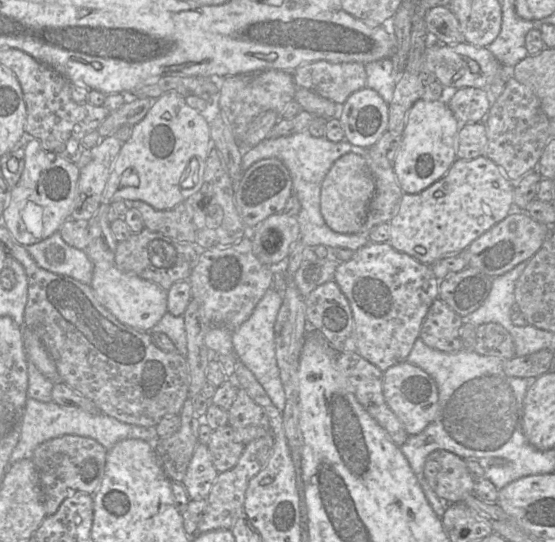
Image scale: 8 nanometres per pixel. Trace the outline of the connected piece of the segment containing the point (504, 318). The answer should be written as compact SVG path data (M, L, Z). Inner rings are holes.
M524 261L503 275L494 277L490 293L483 304L464 318L464 321L470 322L474 326L484 323L498 323L509 330L509 324L512 324L512 307L516 303L516 282L527 263L528 261Z

